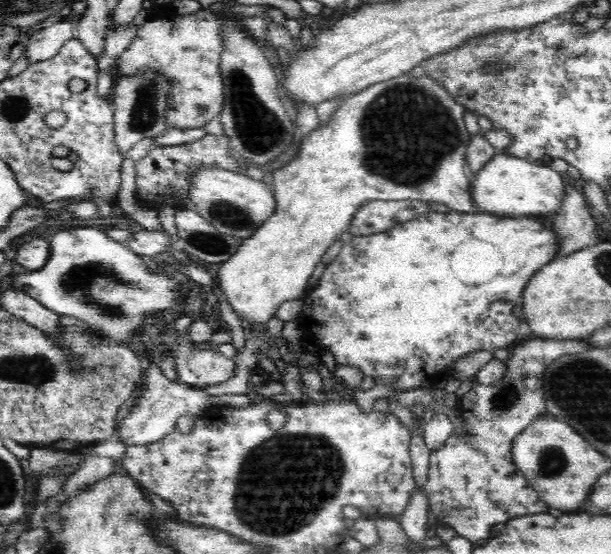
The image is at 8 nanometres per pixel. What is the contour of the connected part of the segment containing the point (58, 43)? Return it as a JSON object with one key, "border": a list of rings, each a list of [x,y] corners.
{"border":[[[62,20],[49,25],[30,36],[24,56],[29,58],[30,64],[52,58],[75,33],[76,26],[72,22]]]}

